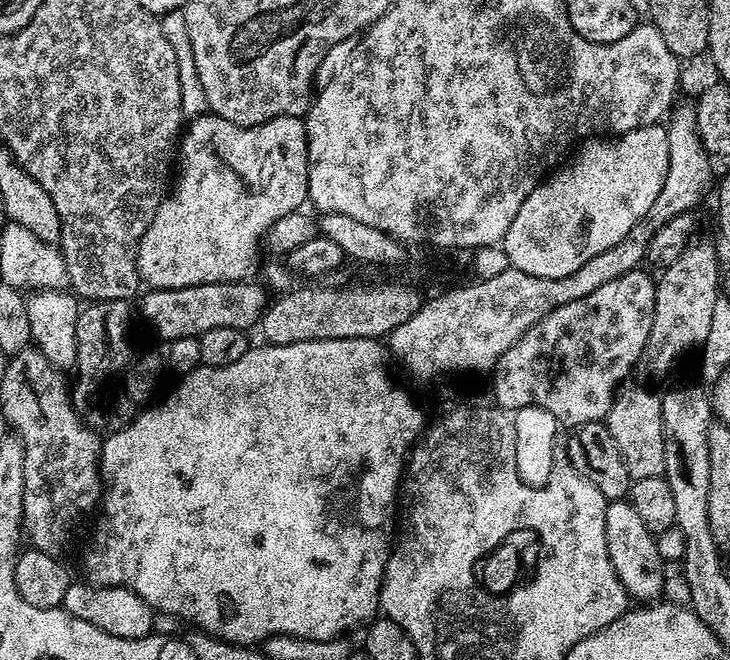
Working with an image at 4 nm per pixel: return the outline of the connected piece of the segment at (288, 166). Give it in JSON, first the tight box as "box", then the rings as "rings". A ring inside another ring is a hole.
{"box":[135,114,308,289],"rings":[[[205,114],[189,124],[178,144],[180,177],[175,177],[174,187],[165,195],[135,250],[136,269],[149,289],[247,281],[256,268],[256,255],[262,252],[266,230],[308,200],[308,135],[301,117],[279,116],[265,124],[240,128],[215,114]]]}

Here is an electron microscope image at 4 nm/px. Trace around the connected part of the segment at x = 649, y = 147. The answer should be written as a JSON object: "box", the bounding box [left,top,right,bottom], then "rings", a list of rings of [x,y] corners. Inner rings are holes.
{"box":[502,122,668,278],"rings":[[[649,122],[632,132],[617,135],[615,138],[585,139],[575,149],[575,152],[576,157],[565,166],[564,172],[553,171],[547,178],[541,179],[535,190],[526,198],[526,202],[522,202],[518,214],[514,214],[514,222],[510,222],[510,230],[506,230],[502,241],[502,249],[504,248],[505,254],[508,255],[507,263],[511,267],[525,271],[526,274],[537,275],[538,278],[565,278],[566,274],[574,274],[574,270],[578,270],[578,266],[582,266],[582,262],[590,262],[590,258],[594,258],[594,254],[602,254],[602,250],[610,250],[610,246],[622,242],[622,238],[626,238],[626,234],[630,234],[633,226],[639,220],[644,219],[645,214],[650,210],[650,206],[654,206],[654,198],[658,198],[658,190],[662,190],[662,186],[666,182],[666,174],[668,173],[668,129],[656,122]]]}

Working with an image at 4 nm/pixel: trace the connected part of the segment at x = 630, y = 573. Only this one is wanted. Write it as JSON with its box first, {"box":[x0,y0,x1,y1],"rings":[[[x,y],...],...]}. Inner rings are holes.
{"box":[606,499,666,602],"rings":[[[627,499],[613,500],[606,510],[606,550],[625,592],[636,602],[656,602],[664,588],[666,562],[658,554],[656,536],[642,522],[641,515]]]}

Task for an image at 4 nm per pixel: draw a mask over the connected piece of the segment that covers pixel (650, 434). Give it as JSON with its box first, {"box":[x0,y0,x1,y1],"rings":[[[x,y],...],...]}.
{"box":[606,386,666,481],"rings":[[[624,386],[616,393],[616,401],[610,406],[606,423],[622,450],[626,470],[633,481],[664,475],[666,466],[666,442],[664,441],[664,423],[662,422],[661,397],[655,396],[648,388],[628,388]]]}

